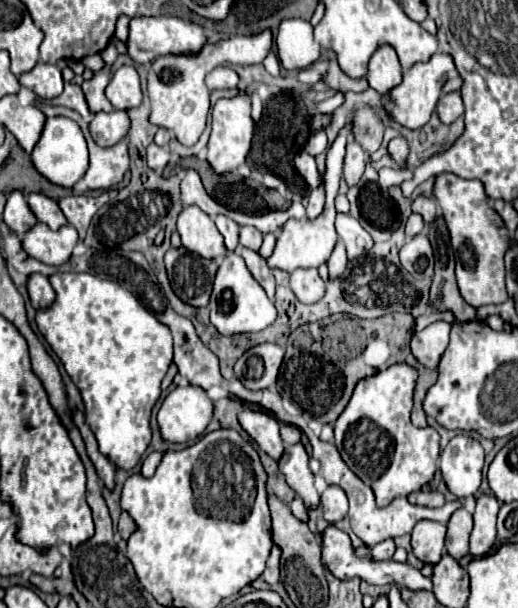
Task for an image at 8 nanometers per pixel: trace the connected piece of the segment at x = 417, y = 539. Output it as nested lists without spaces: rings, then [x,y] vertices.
[[[420,520],[412,530],[412,552],[424,564],[436,564],[444,550],[446,526],[432,520]]]

